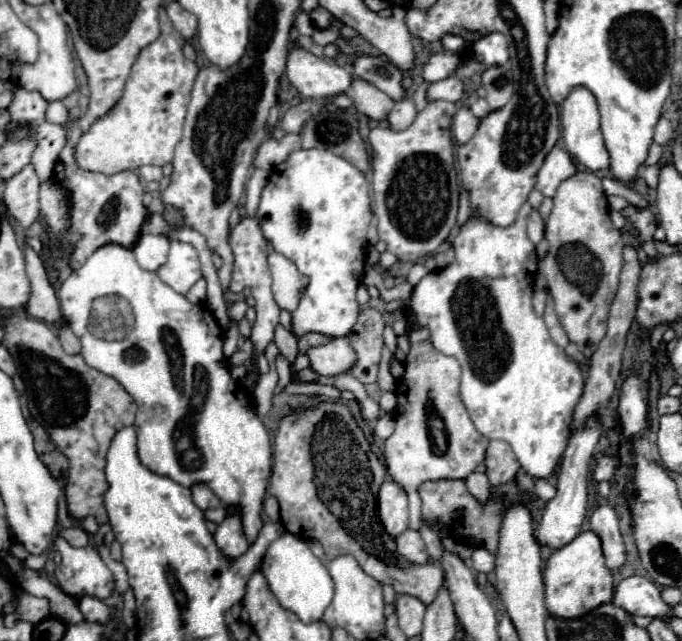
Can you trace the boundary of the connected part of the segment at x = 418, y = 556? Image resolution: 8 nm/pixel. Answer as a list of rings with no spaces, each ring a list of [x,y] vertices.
[[[407,529],[405,533],[401,533],[397,539],[397,553],[403,555],[407,561],[415,563],[415,565],[423,565],[429,561],[429,555],[427,555],[427,549],[425,549],[425,543],[419,535],[419,531],[411,531]]]

